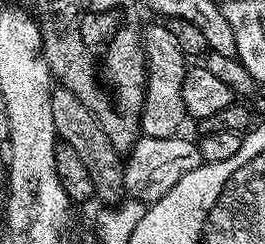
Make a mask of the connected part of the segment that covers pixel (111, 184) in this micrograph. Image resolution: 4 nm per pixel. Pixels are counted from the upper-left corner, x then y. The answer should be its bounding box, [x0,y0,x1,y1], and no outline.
[52,86,126,205]

